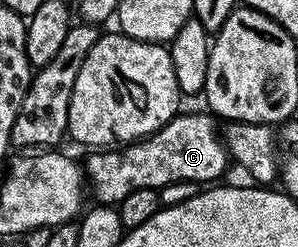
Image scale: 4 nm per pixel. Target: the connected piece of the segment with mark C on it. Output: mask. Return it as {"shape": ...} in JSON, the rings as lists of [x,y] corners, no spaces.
{"shape":[[[175,114],[161,129],[134,143],[125,143],[110,149],[95,149],[85,162],[85,179],[89,191],[96,195],[103,205],[117,205],[133,189],[153,189],[158,191],[165,185],[177,181],[193,181],[200,185],[211,185],[226,173],[229,156],[220,128],[210,114]]]}

